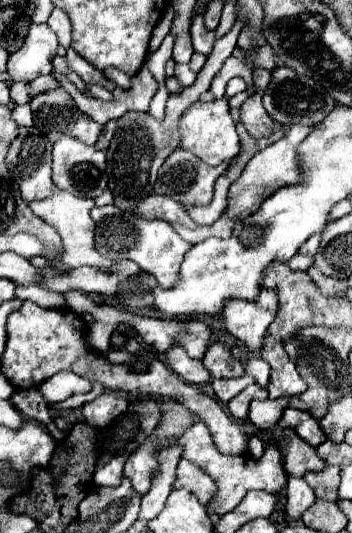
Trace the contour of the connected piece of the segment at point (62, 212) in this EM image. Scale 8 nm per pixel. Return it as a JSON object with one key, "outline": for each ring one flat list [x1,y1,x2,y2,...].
{"outline":[[56,190,52,196,44,198,44,200,32,200,28,202,30,210,46,220,50,226,54,226,64,242,64,248,68,248,68,254,74,258,64,258,64,264,68,264,68,268,78,268,78,266,98,266,98,268,108,268,114,262,104,258,102,254,98,254,94,250,94,224,90,218,90,208,94,206,94,200,90,198,78,198,68,190]]}

